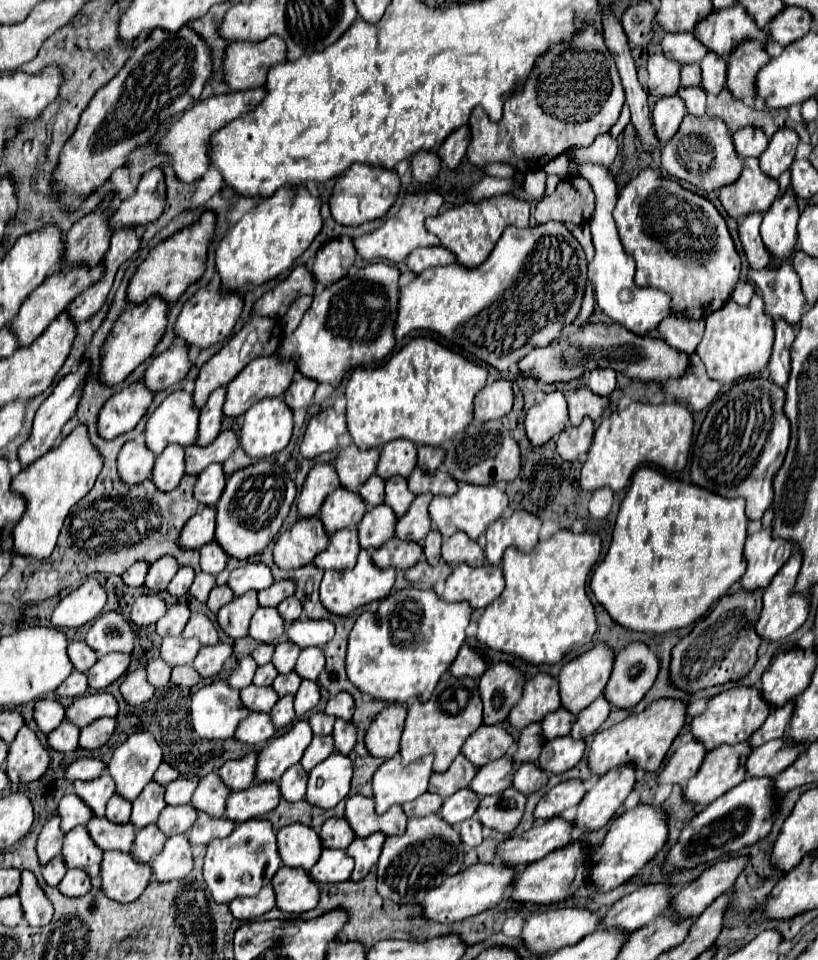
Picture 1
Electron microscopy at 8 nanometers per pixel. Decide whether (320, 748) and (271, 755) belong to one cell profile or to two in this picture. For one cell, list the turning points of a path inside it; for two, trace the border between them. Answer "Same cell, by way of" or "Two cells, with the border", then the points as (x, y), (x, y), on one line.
Two cells, with the border (300, 764), (301, 759), (303, 758), (303, 755), (305, 754), (307, 747), (309, 747), (309, 745), (311, 744), (311, 741), (313, 740), (314, 736)

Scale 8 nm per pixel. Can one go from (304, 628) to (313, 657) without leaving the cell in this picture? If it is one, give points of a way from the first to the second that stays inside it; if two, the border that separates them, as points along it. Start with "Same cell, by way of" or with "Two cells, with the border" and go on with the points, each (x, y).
Two cells, with the border (300, 650), (305, 650), (309, 647), (320, 647), (323, 649)

